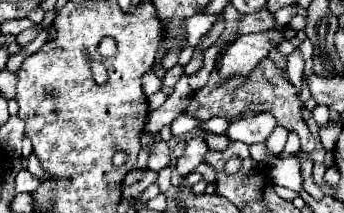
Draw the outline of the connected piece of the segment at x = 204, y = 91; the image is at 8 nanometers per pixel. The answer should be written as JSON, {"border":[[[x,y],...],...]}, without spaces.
{"border":[[[269,56],[263,58],[247,76],[243,74],[235,74],[227,80],[221,78],[219,74],[219,66],[215,62],[215,68],[209,76],[209,82],[197,90],[193,96],[191,96],[191,102],[185,110],[185,114],[197,118],[197,120],[209,120],[213,116],[221,116],[229,122],[235,122],[239,118],[245,118],[249,114],[259,114],[259,112],[273,112],[275,120],[279,126],[287,128],[289,132],[295,132],[301,140],[301,150],[305,154],[311,154],[315,150],[315,138],[313,134],[309,132],[303,116],[301,116],[301,108],[303,108],[303,102],[301,102],[301,96],[297,92],[297,88],[287,80],[287,74],[285,70],[281,70]]]}

